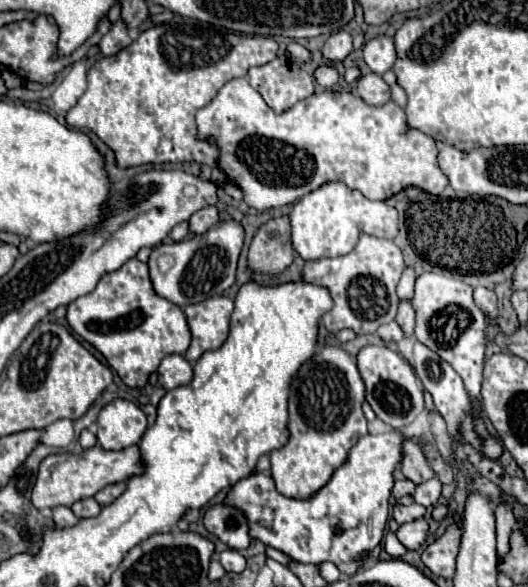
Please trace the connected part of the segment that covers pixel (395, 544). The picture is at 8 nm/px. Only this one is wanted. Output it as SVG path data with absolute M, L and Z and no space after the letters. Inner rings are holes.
M392 531L386 533L386 539L384 539L384 549L388 551L390 557L402 557L406 553L406 547L394 537Z

